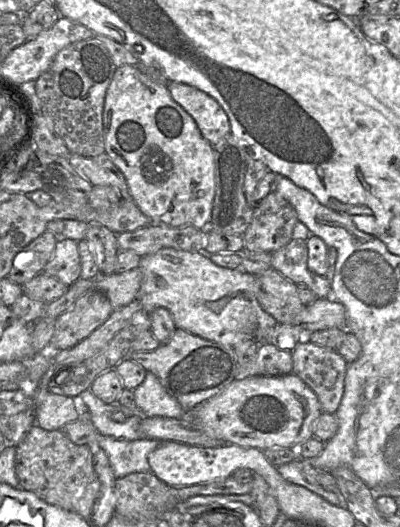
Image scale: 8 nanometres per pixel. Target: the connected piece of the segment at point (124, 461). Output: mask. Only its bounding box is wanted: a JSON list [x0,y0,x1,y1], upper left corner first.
[87,431,160,478]

